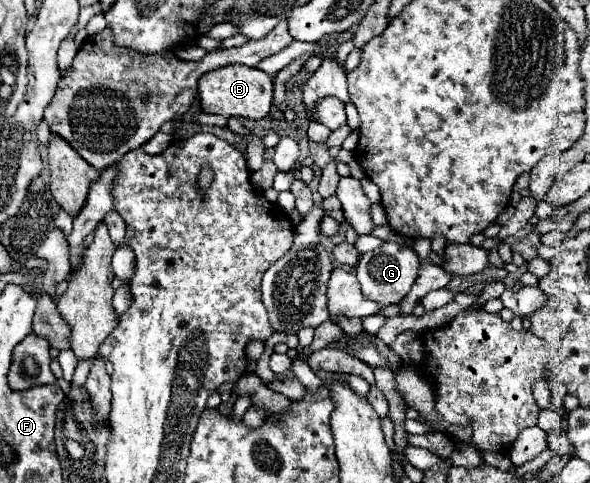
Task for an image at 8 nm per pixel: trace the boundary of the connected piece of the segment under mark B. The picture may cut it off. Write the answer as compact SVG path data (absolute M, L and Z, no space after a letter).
M230 64L226 68L218 68L204 74L198 82L198 96L202 110L208 114L220 114L224 118L236 116L236 118L260 120L266 118L272 108L272 88L274 88L272 80L266 72L242 64Z

